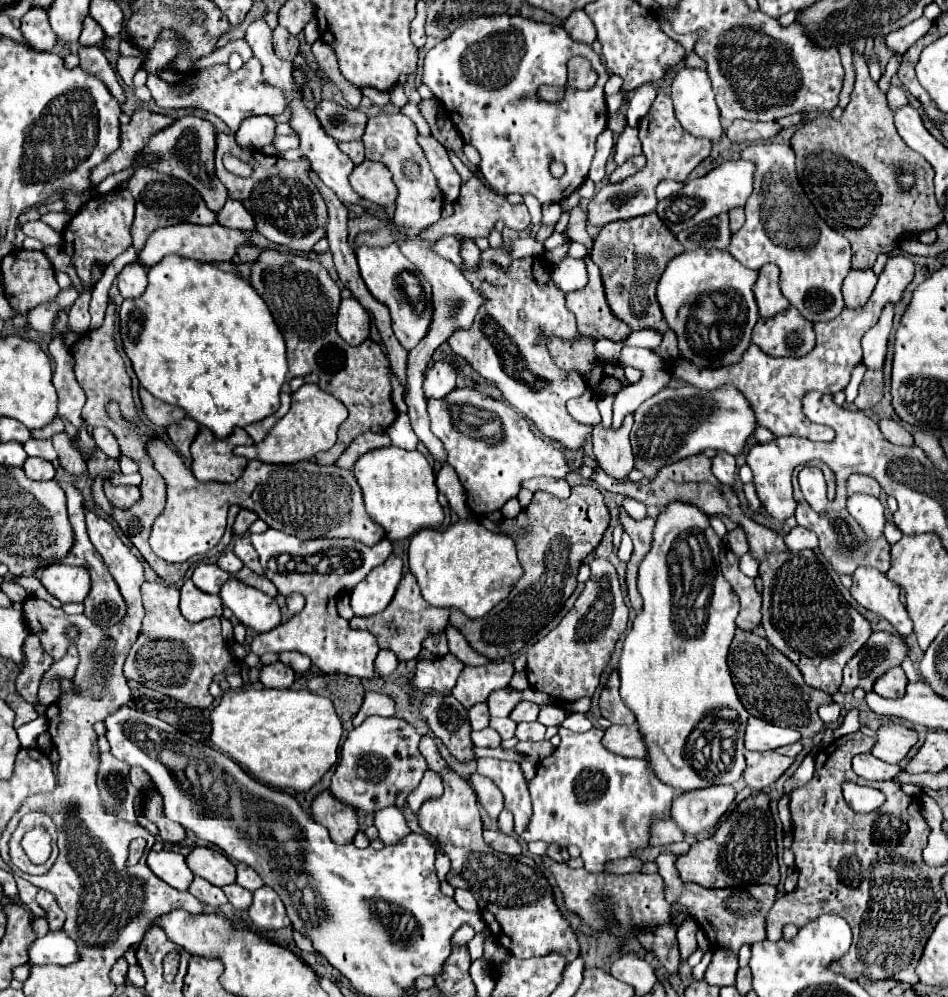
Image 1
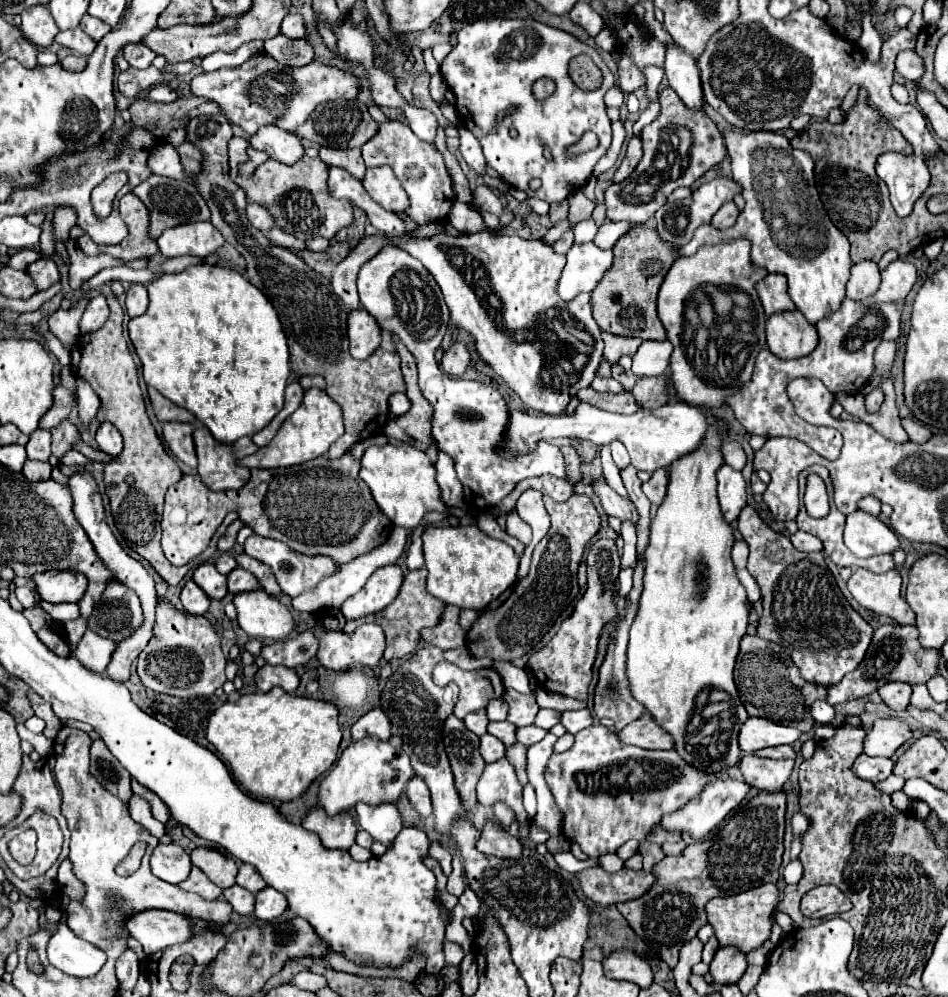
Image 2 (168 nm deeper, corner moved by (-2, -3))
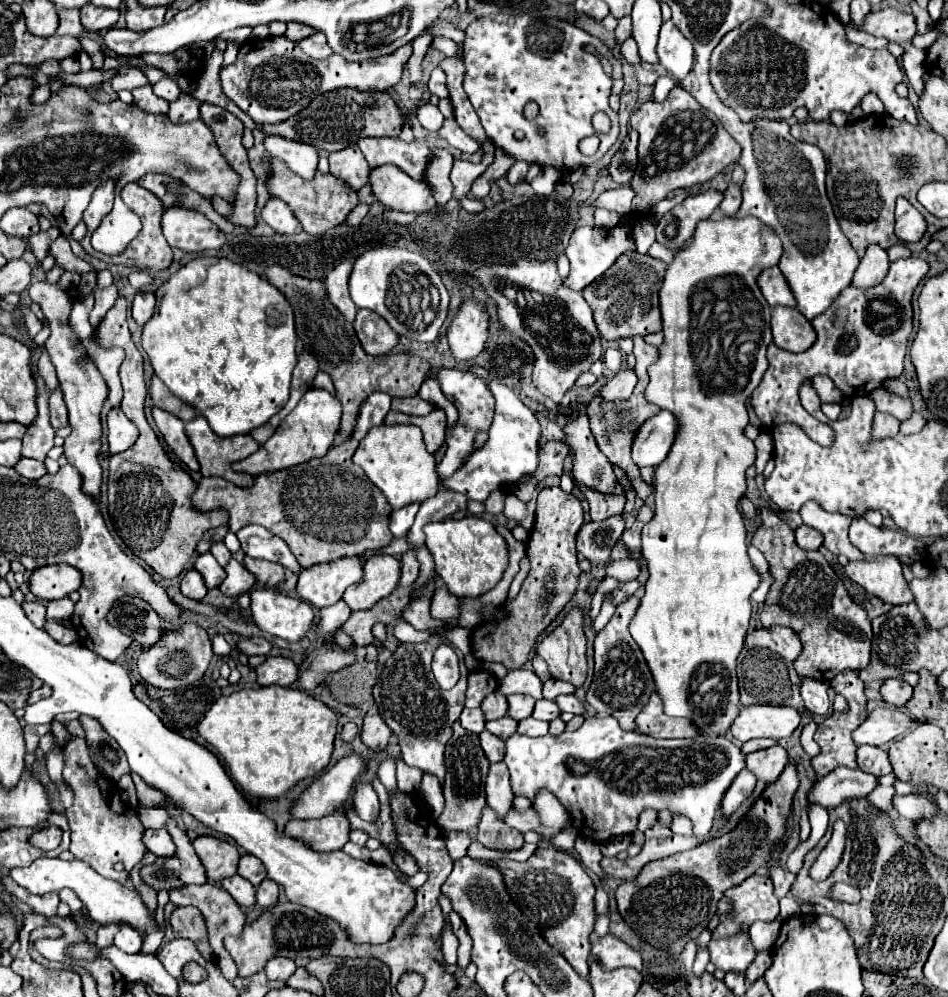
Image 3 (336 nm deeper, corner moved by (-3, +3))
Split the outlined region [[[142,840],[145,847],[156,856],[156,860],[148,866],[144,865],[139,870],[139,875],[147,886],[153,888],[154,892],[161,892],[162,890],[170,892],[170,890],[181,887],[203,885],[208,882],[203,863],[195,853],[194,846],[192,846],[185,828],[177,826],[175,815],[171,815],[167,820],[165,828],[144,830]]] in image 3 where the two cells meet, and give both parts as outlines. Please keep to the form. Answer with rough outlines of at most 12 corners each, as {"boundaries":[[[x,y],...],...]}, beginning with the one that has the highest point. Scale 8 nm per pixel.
{"boundaries":[[[175,815],[166,829],[176,846],[139,870],[156,893],[208,882]],[[166,827],[144,830],[145,847],[156,857],[170,857],[176,846]]]}

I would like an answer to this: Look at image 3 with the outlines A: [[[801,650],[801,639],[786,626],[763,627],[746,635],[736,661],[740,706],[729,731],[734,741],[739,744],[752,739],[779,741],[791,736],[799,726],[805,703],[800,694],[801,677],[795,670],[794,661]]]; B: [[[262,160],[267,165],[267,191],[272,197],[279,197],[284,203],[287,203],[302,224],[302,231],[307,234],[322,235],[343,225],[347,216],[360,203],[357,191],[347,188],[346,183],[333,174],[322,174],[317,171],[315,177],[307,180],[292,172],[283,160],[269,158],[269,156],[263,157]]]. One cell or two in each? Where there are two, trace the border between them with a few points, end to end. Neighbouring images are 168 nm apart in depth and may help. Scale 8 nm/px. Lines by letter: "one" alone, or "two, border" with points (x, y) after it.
A: two, border (740, 706), (769, 703), (772, 705), (792, 706), (800, 712)
B: one

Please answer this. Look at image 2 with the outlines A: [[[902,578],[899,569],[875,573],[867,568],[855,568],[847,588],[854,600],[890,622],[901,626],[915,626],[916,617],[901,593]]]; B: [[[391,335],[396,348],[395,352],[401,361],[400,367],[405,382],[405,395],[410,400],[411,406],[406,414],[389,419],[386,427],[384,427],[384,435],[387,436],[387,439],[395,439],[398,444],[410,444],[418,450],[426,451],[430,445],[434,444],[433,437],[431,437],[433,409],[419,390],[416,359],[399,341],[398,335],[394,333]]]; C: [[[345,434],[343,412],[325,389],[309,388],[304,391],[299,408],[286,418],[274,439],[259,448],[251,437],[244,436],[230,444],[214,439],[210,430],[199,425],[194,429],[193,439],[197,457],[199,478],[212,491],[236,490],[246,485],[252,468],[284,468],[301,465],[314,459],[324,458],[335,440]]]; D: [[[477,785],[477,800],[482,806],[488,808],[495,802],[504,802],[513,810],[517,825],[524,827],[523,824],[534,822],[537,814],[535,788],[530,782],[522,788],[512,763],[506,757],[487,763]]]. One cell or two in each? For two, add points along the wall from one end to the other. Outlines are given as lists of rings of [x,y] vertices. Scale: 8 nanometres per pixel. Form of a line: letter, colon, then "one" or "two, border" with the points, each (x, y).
A: one
B: one
C: two, border (260, 448), (244, 456), (239, 461), (249, 469)
D: two, border (523, 789), (522, 804), (527, 813), (526, 820), (528, 822)

